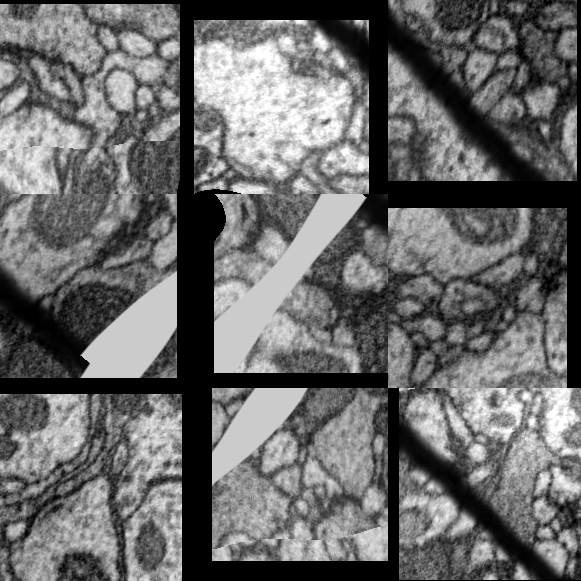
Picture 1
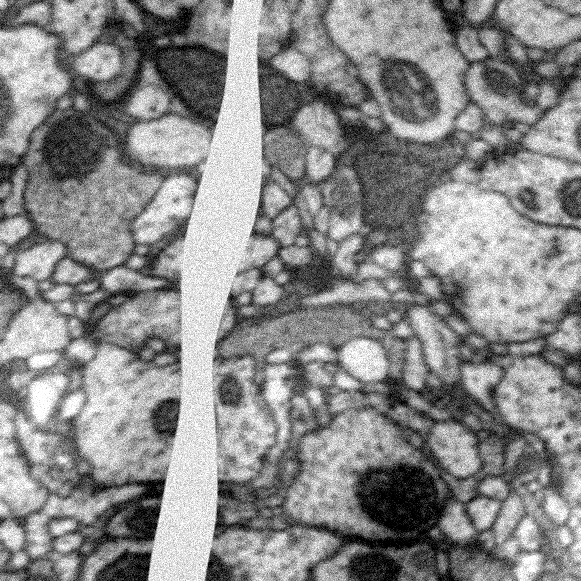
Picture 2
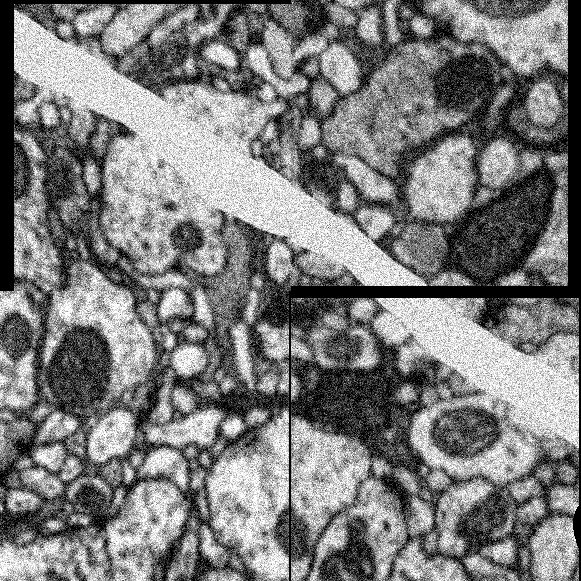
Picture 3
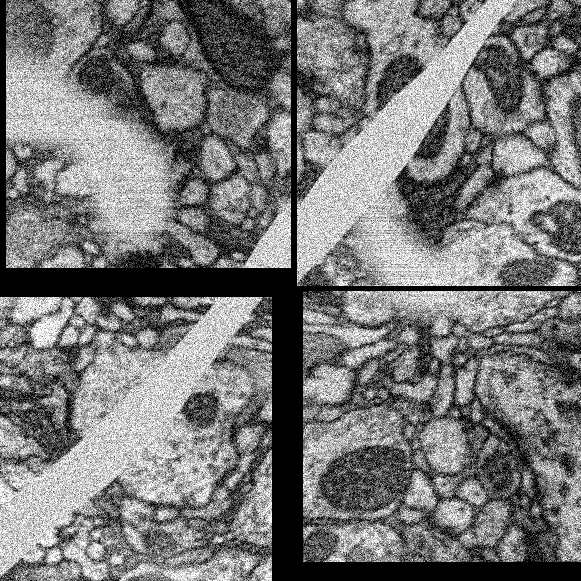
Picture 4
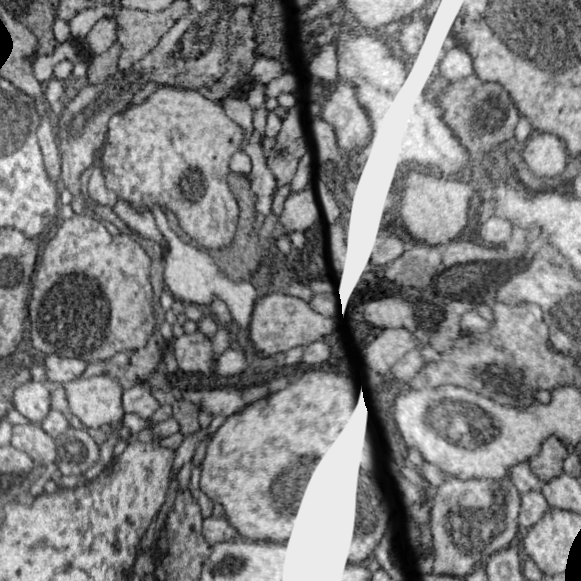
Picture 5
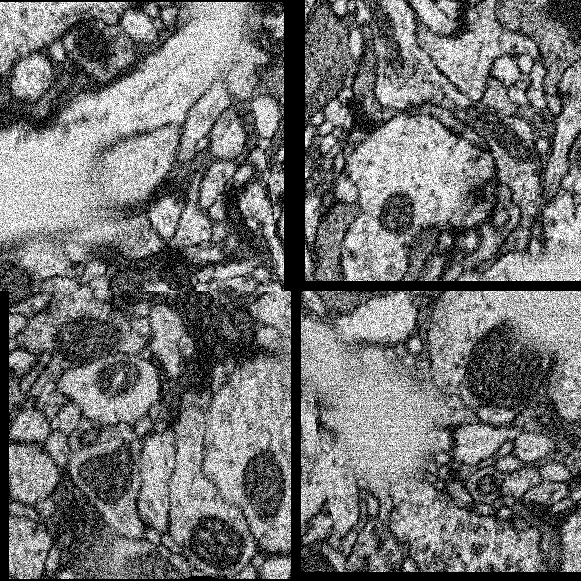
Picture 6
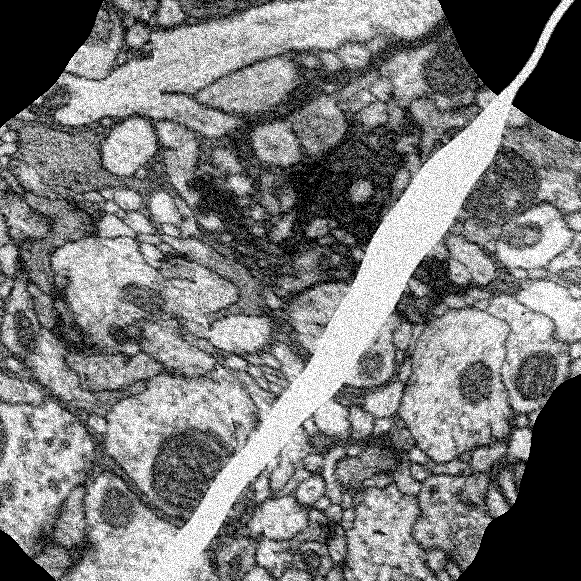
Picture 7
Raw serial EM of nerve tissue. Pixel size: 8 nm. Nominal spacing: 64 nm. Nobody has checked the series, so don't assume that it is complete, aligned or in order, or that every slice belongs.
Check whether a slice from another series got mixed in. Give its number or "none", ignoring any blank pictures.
none

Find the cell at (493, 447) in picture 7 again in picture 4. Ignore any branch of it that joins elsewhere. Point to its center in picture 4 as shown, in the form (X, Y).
(574, 304)

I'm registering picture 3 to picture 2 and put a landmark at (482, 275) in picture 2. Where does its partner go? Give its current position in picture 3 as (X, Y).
(270, 467)

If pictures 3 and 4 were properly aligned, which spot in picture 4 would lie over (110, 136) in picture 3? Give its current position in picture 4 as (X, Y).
(118, 495)

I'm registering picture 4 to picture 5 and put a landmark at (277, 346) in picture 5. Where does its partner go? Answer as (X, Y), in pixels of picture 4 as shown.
(394, 311)

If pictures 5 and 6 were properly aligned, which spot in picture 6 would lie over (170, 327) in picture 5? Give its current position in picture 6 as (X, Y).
(409, 368)

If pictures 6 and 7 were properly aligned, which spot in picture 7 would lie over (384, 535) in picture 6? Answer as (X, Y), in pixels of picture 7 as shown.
(429, 502)

